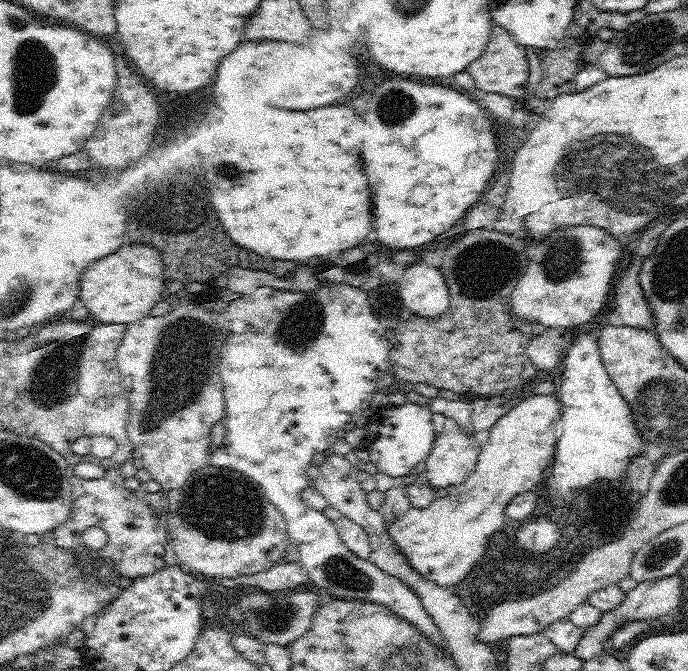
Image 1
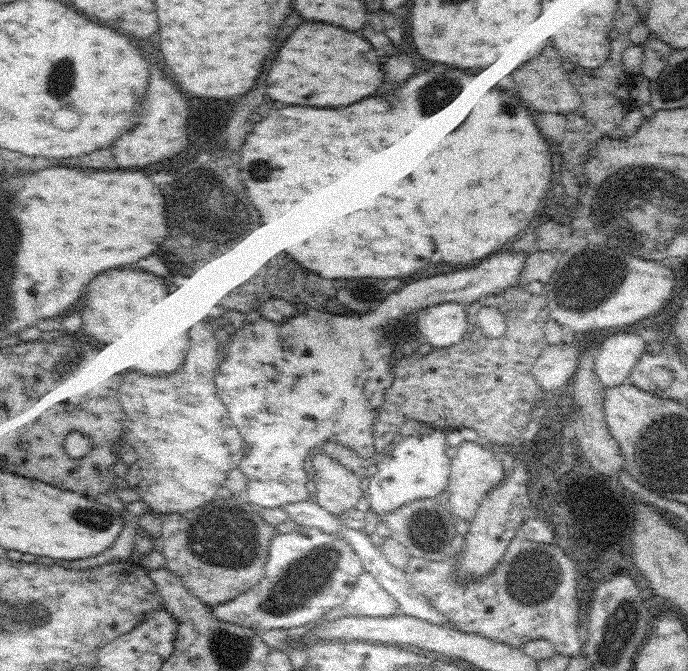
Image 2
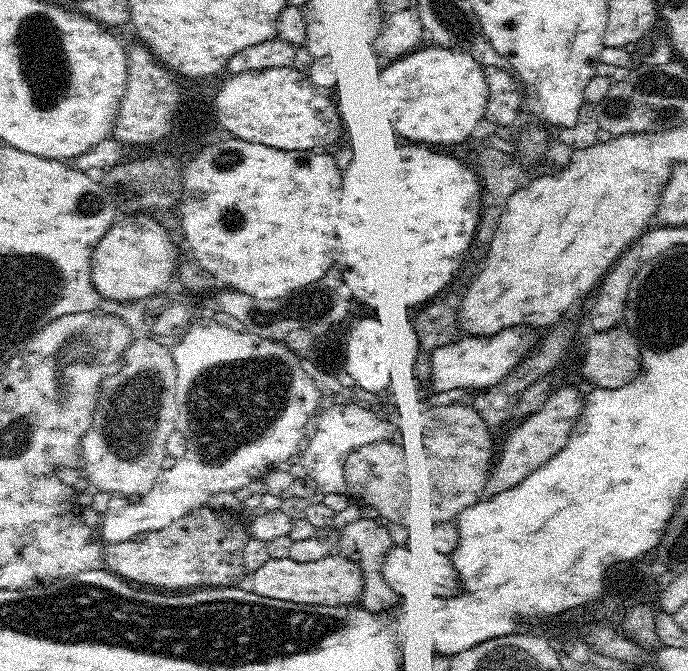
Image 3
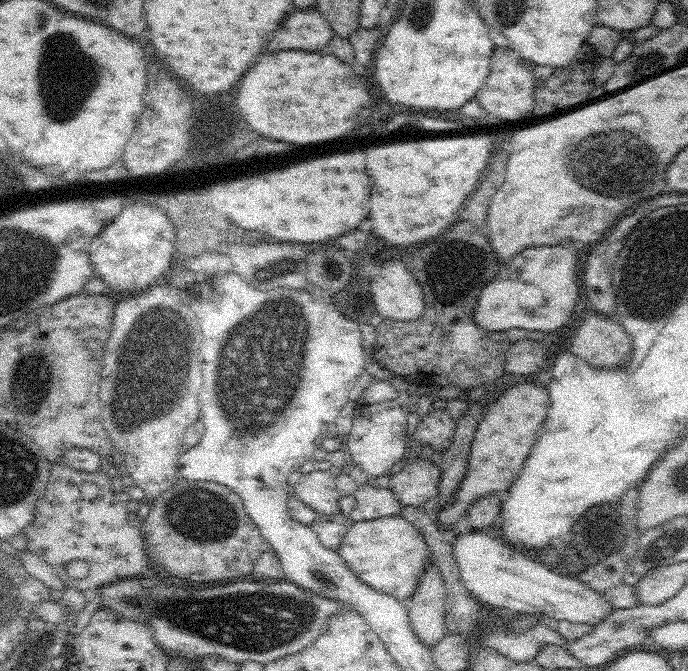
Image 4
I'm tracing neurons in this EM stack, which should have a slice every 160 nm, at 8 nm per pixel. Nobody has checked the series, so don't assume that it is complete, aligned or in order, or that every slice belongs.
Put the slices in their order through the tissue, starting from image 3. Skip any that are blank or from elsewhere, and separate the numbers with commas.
3, 4, 1, 2

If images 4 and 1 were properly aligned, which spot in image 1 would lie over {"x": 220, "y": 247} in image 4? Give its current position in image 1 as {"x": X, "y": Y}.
{"x": 221, "y": 272}

